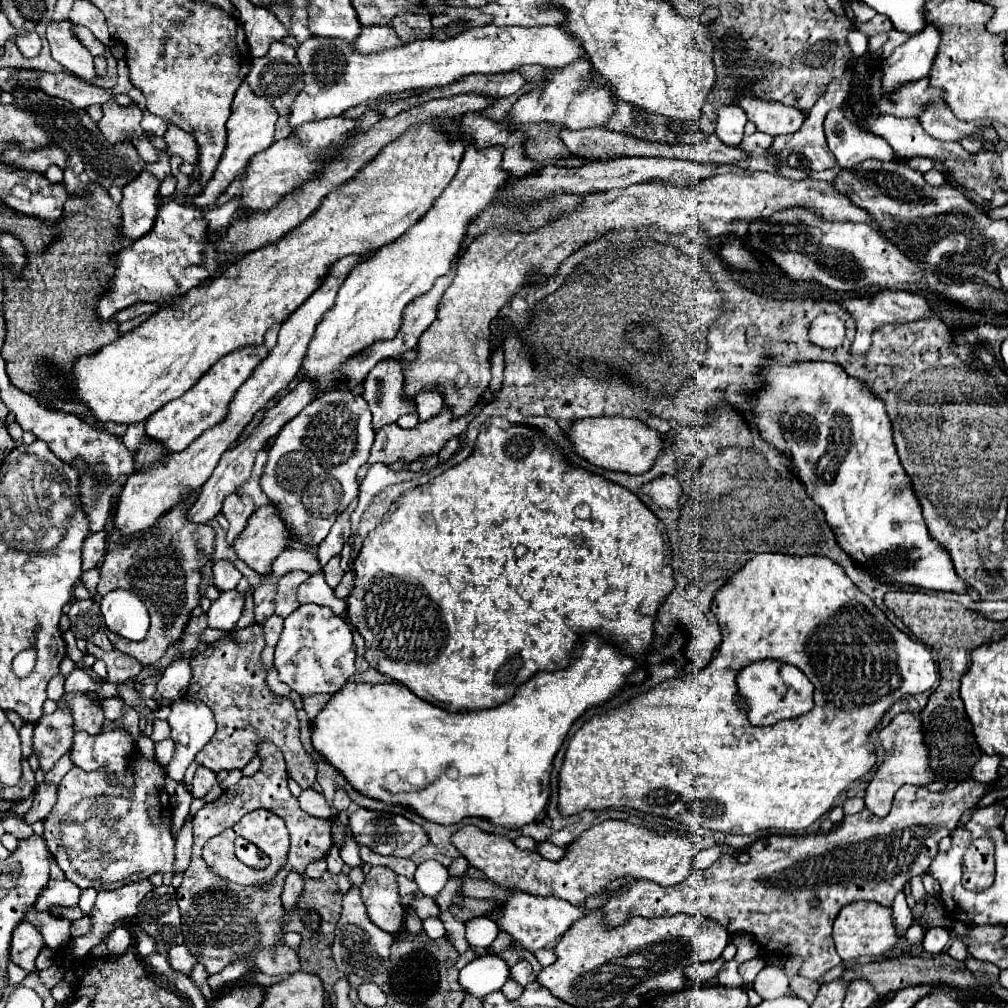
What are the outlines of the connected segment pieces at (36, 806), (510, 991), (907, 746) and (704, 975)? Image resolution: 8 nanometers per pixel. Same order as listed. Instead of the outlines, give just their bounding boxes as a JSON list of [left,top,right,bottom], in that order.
[[24,783,58,823],[502,977,522,999],[864,713,934,817],[686,957,724,981]]

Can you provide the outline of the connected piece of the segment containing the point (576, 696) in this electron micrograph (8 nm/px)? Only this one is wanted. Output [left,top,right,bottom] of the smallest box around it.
[312,633,640,829]

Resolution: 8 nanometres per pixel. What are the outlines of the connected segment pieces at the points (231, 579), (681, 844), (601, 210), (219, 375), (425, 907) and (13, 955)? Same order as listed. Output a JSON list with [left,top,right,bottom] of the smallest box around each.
[[214,559,242,591],[452,819,702,905],[404,171,882,417],[146,345,268,453],[408,897,440,921],[10,923,42,973]]

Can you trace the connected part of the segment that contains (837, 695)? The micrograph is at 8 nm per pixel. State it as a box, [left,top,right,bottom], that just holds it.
[558,553,938,835]

